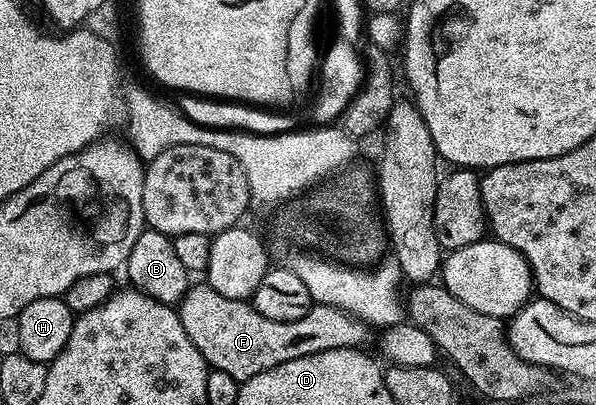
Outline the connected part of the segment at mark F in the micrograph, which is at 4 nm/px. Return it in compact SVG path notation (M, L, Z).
M194 283L179 305L183 330L195 342L195 350L203 354L212 370L223 370L239 382L250 380L263 370L271 370L291 358L319 354L323 350L361 348L367 325L364 320L330 304L314 303L303 318L295 322L271 322L253 309L252 303L223 298L209 283Z

